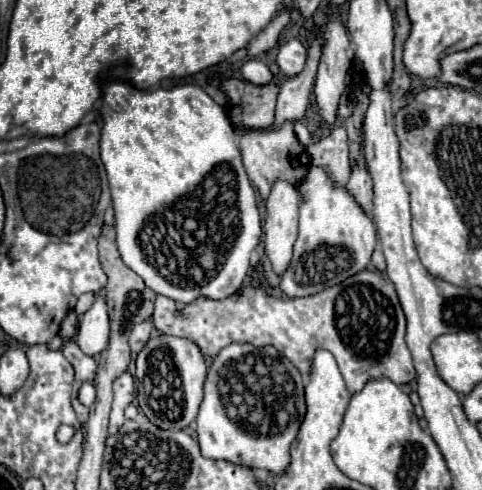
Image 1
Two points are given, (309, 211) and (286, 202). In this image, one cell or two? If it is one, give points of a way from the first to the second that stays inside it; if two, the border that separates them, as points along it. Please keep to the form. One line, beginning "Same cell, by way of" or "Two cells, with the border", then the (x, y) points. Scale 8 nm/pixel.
Two cells, with the border (282, 276), (284, 275), (284, 272), (286, 272), (288, 266), (290, 265), (290, 262), (292, 261), (294, 244), (298, 239), (300, 204)

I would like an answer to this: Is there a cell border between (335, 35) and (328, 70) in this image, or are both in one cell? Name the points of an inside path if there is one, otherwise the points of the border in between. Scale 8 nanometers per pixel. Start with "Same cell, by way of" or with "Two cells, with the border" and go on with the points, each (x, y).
Same cell, by way of (331, 54)

